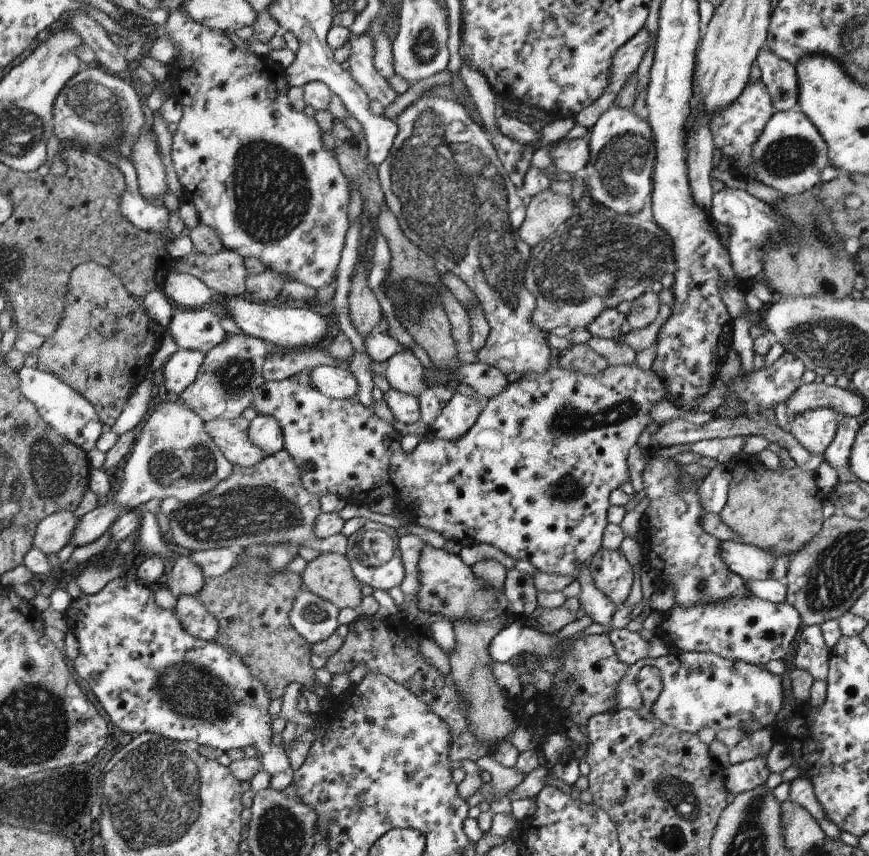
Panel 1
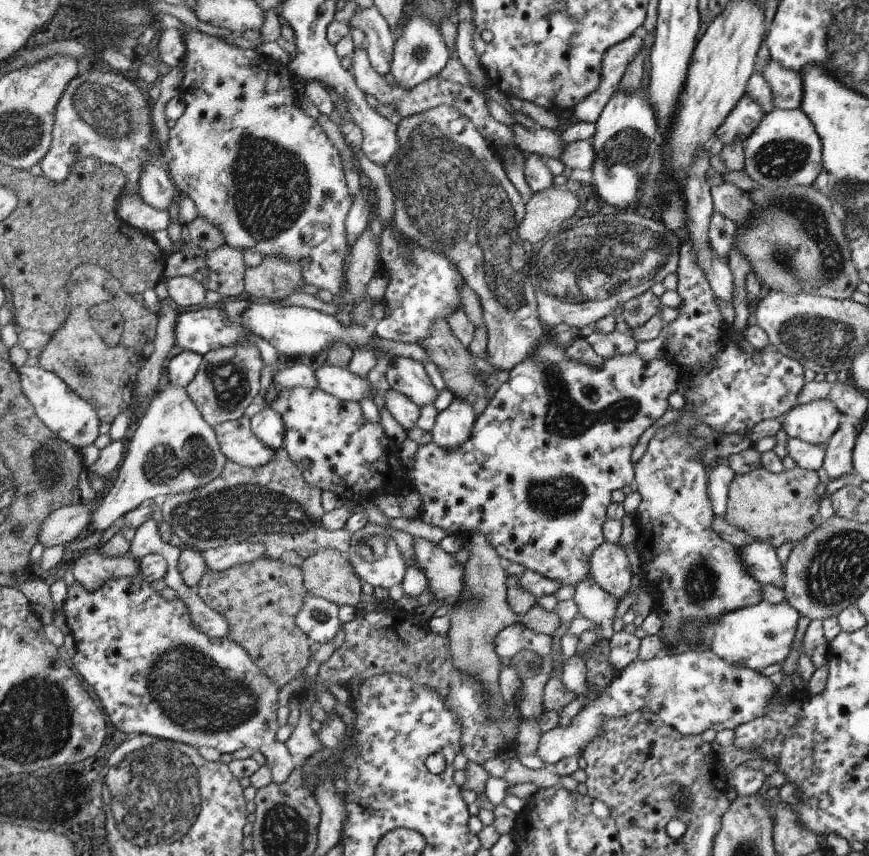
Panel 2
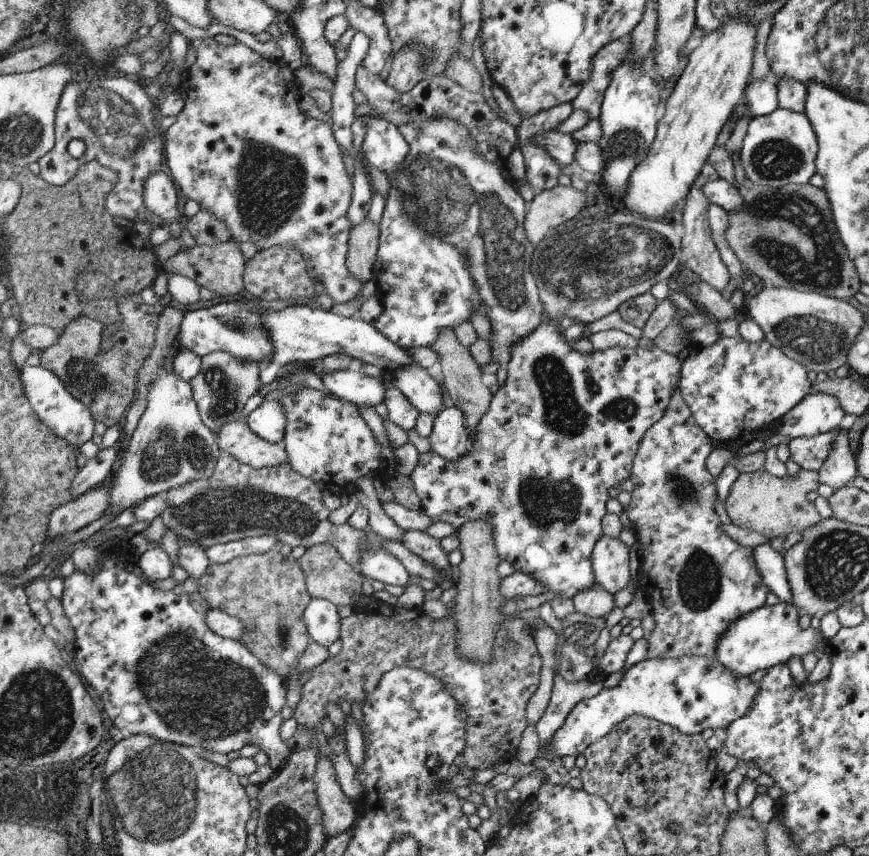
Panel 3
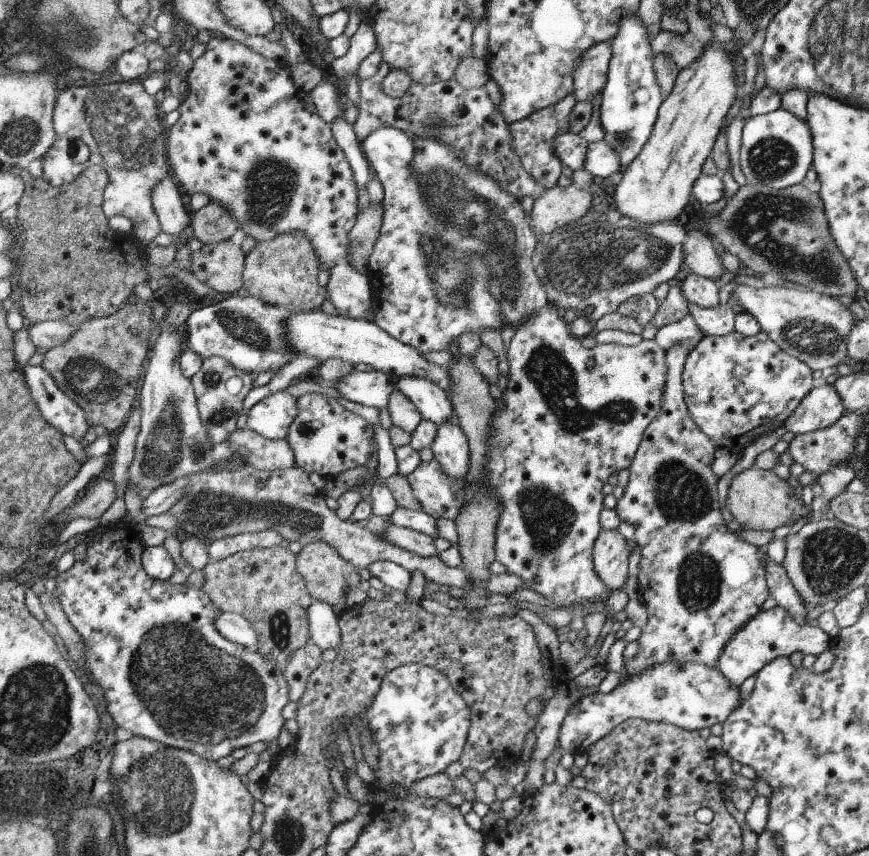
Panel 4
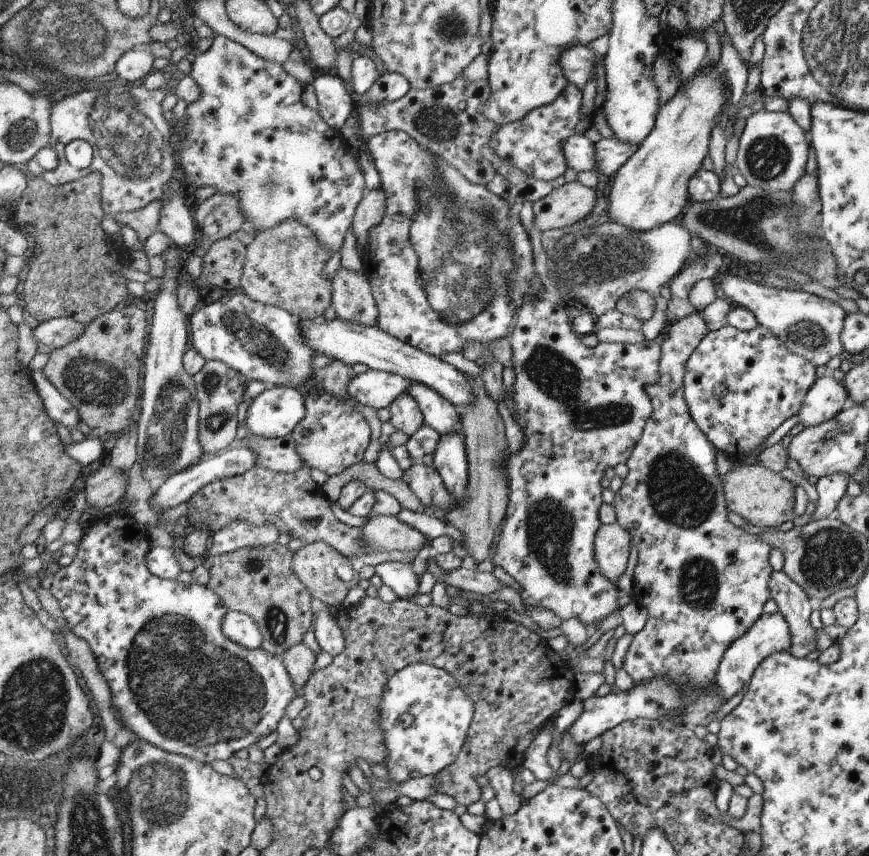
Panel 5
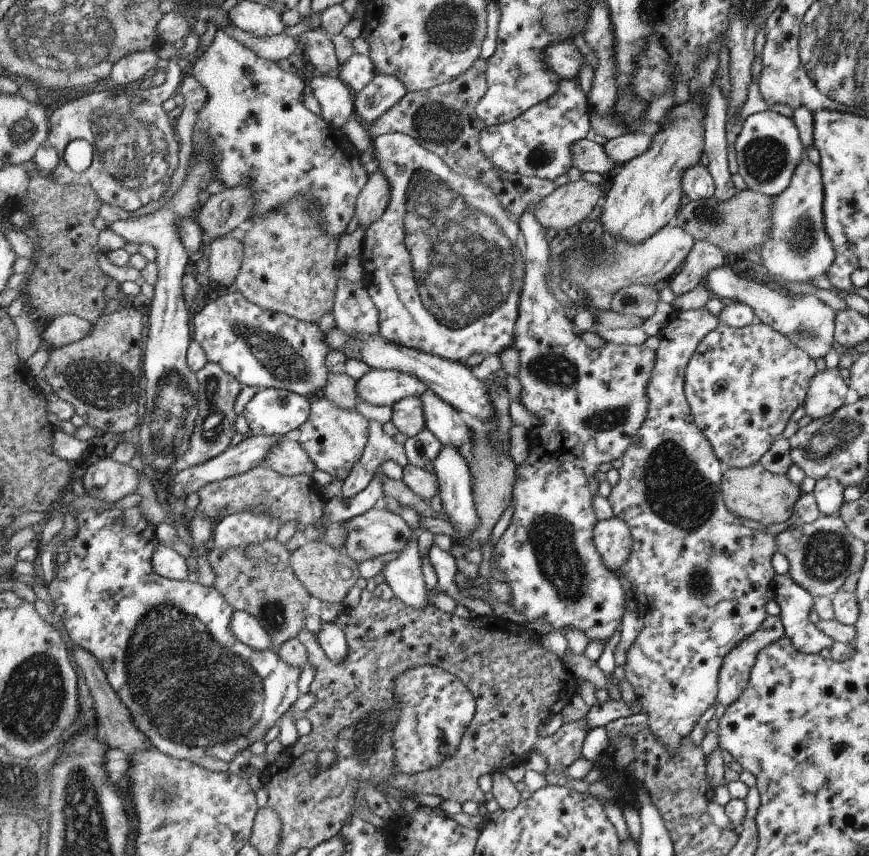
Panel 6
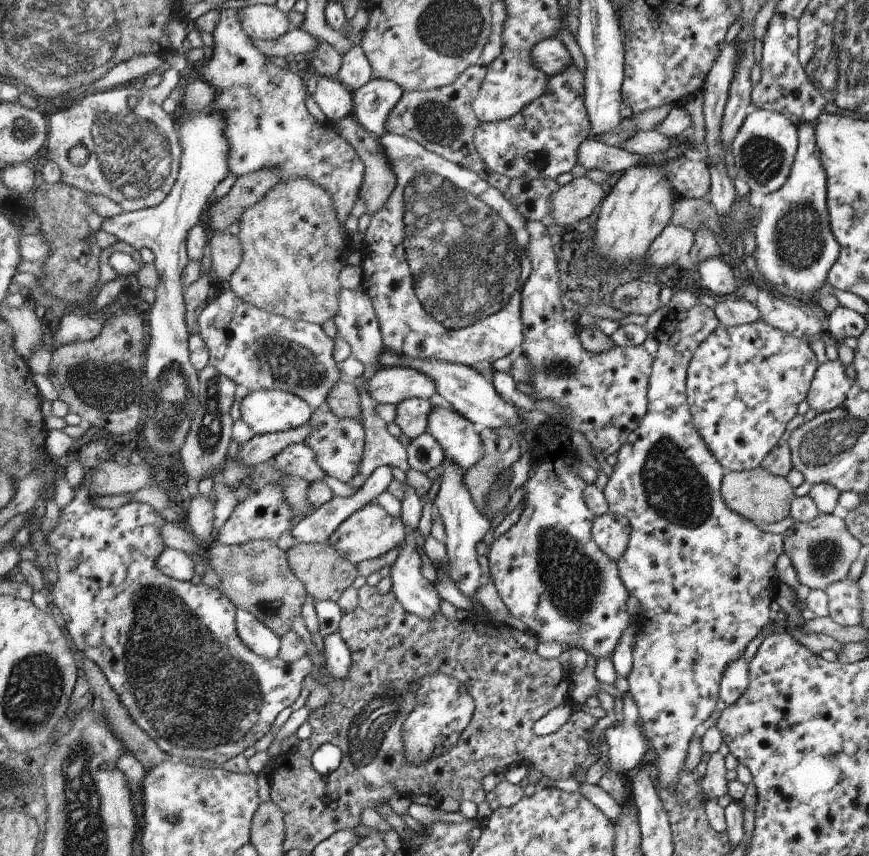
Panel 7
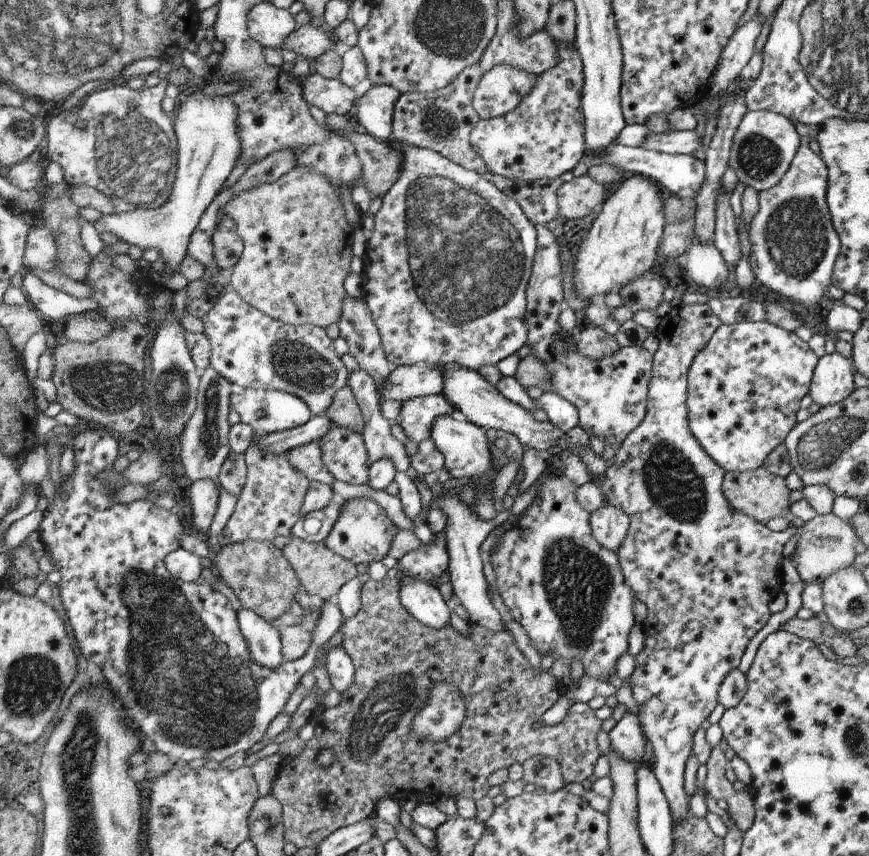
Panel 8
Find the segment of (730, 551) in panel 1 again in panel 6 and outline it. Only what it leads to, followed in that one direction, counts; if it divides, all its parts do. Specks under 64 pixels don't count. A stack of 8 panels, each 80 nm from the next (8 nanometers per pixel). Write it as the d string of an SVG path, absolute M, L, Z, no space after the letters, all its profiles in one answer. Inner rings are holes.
M787 573L775 574L771 582L774 600L781 608L785 636L792 646L807 655L818 654L826 641L823 632L808 619L814 606L814 597L792 580Z

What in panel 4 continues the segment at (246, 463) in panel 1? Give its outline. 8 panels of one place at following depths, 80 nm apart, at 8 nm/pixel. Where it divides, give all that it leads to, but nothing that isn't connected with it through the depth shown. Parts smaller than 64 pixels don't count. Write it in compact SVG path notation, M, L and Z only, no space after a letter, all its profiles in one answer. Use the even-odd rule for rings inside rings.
M234 429L227 440L240 460L258 470L273 471L295 465L295 456L286 439L264 438L252 429Z

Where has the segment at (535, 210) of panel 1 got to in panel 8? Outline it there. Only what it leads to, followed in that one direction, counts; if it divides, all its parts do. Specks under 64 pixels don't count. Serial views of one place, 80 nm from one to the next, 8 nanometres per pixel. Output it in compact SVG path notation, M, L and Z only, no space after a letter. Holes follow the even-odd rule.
M590 175L574 177L563 183L557 192L559 215L566 220L578 220L588 216L596 206L601 206L608 197L603 184Z

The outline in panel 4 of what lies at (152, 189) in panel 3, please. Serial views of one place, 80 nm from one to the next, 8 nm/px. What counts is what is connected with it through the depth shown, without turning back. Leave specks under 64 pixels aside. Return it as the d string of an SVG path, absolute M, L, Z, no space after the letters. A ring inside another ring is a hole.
M172 176L162 179L151 192L152 204L158 215L161 230L186 240L191 223L188 210L184 209L182 191Z

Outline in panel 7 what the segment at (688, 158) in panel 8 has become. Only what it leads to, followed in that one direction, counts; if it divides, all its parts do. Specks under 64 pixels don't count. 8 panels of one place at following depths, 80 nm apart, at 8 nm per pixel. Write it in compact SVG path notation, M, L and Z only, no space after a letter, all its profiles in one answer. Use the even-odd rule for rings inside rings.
M594 138L584 140L578 150L578 163L582 164L587 171L598 169L610 175L621 174L627 168L647 164L645 158L618 147L607 146ZM682 156L670 161L662 168L671 181L677 198L702 199L708 197L711 191L711 174L709 165L704 161L689 160Z

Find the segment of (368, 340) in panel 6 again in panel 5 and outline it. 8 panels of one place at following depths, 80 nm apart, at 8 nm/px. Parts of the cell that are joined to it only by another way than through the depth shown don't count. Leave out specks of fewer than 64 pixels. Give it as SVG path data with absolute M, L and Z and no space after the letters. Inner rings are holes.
M320 316L320 319L305 321L303 340L320 354L341 360L350 366L359 362L370 369L394 373L414 383L428 385L430 388L436 389L440 396L451 401L453 405L475 404L476 398L471 384L467 380L468 376L442 359L426 354L411 344L399 341L395 336L384 332L378 324L366 326L338 317L326 321L324 316Z

